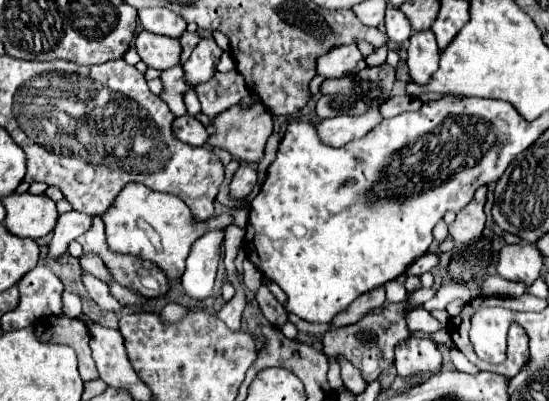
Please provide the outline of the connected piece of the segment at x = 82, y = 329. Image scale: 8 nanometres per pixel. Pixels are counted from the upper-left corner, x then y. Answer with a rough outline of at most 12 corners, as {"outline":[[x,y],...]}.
{"outline":[[66,316],[40,318],[34,336],[66,344],[78,354],[84,382],[96,380],[90,356],[90,332],[82,320]]}

